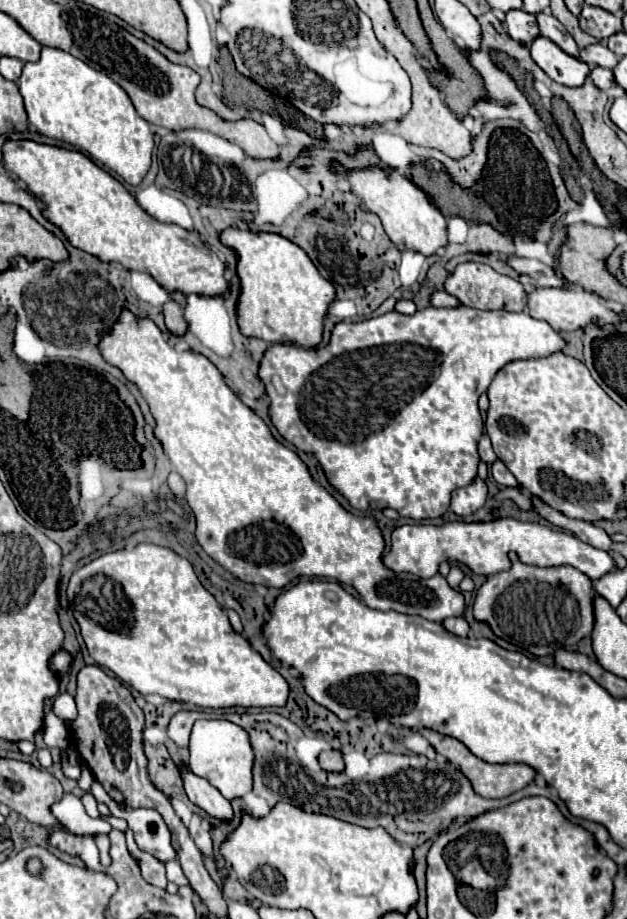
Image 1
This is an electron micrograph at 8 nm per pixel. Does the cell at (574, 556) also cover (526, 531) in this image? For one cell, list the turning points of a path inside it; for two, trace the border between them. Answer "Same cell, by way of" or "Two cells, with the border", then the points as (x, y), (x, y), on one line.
Same cell, by way of (553, 544)

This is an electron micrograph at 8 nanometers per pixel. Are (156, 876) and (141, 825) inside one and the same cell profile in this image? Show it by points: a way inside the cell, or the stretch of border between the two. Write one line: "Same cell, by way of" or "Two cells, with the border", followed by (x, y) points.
Two cells, with the border (128, 827), (131, 827), (135, 842), (137, 842), (137, 846), (142, 851), (148, 852), (162, 863), (166, 863)

